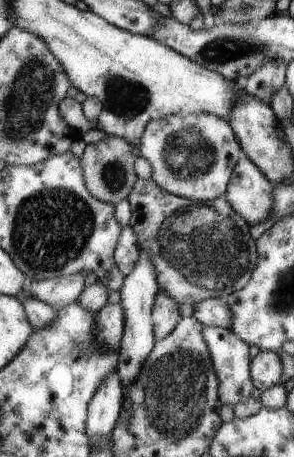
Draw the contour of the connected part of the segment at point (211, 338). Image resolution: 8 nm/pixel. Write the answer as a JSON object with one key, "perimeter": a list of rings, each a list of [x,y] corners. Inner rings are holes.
{"perimeter":[[[205,326],[202,335],[217,372],[217,396],[222,405],[233,407],[252,393],[248,377],[249,345],[228,328]]]}

